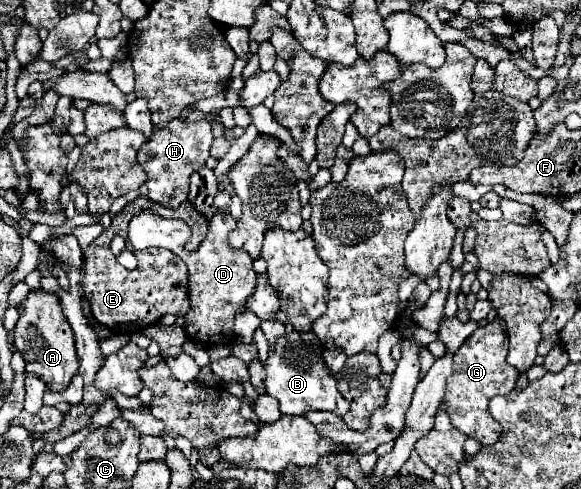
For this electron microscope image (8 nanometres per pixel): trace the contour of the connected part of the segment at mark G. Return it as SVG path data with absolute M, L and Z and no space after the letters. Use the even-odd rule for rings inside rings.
M498 318L482 328L478 328L454 354L454 374L448 378L446 386L446 412L452 426L480 444L494 444L500 436L500 426L488 410L488 402L498 394L510 394L516 388L520 372L506 362L508 356L508 334L504 322Z

